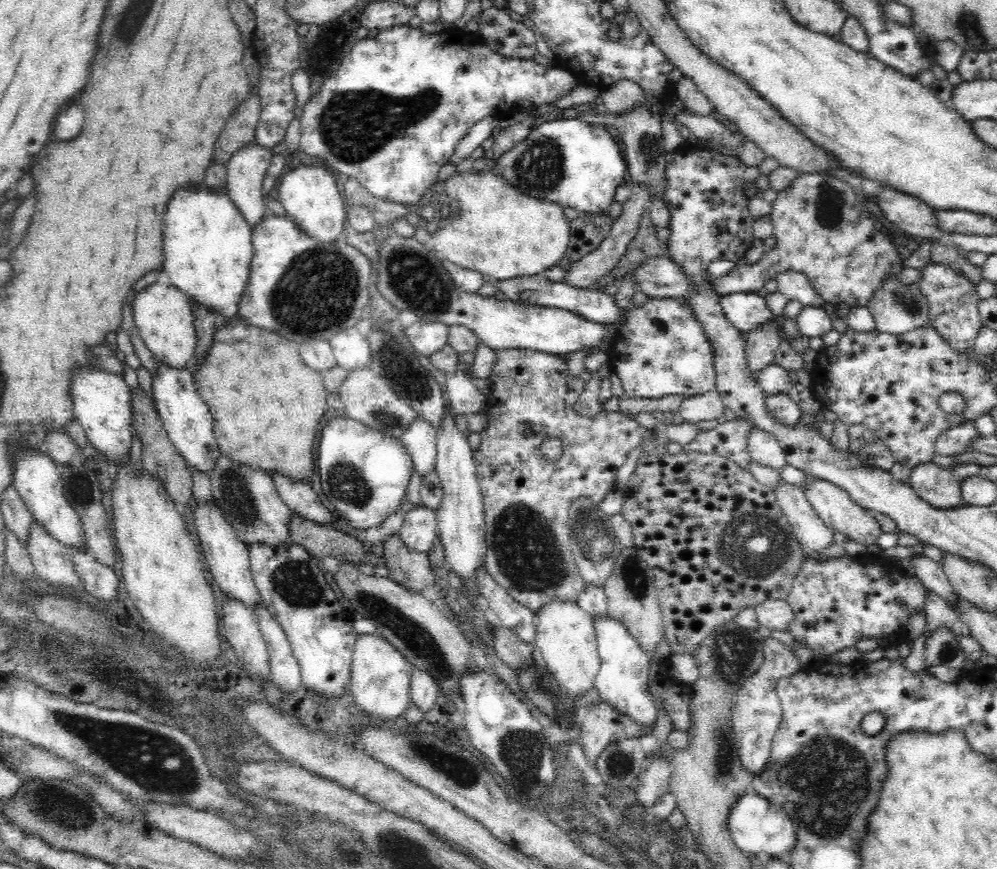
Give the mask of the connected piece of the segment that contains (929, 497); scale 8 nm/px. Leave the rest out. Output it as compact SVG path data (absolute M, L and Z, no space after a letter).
M934 462L926 466L918 466L910 474L912 490L938 510L954 510L962 508L962 482L954 480L952 470L944 470Z

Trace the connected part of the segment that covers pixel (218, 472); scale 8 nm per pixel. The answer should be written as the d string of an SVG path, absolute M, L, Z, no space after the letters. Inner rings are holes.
M220 456L214 470L210 472L214 502L220 506L224 520L234 530L236 538L246 546L270 546L278 548L290 540L290 520L294 512L282 502L282 494L274 488L272 476L264 472L254 472L242 464L234 464L228 456Z

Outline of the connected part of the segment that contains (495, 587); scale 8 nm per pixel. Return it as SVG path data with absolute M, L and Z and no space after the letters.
M482 566L478 570L476 580L478 580L478 588L480 588L482 596L490 604L492 618L498 624L502 624L506 630L512 630L526 644L534 642L534 638L536 638L536 614L528 606L514 600L508 594L508 590L504 590L500 584L496 584L496 580L488 574L486 566Z

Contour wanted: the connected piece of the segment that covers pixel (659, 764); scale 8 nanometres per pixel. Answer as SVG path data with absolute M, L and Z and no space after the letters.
M654 760L654 764L648 766L644 774L638 776L638 780L632 784L632 790L636 794L638 806L650 808L656 804L658 798L670 792L670 778L672 778L674 766L668 760Z

